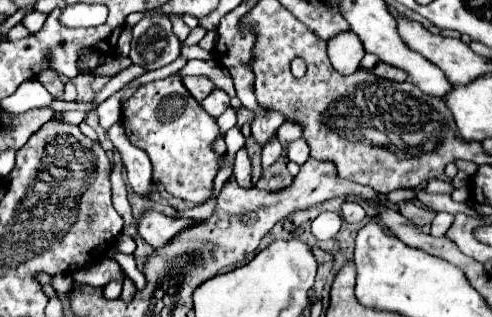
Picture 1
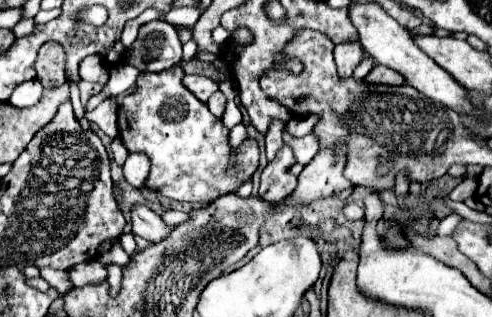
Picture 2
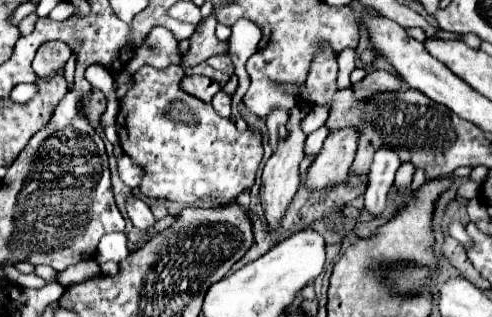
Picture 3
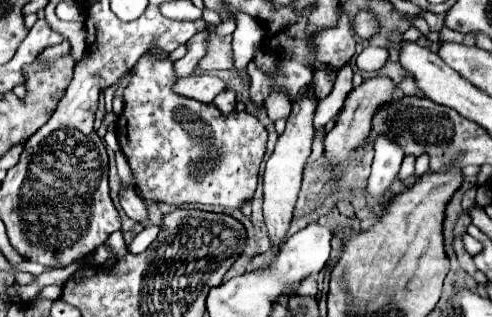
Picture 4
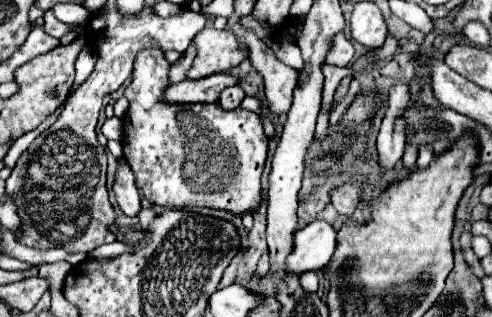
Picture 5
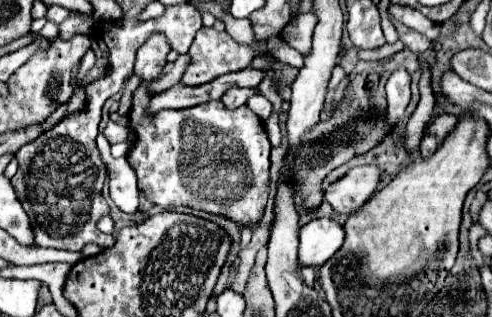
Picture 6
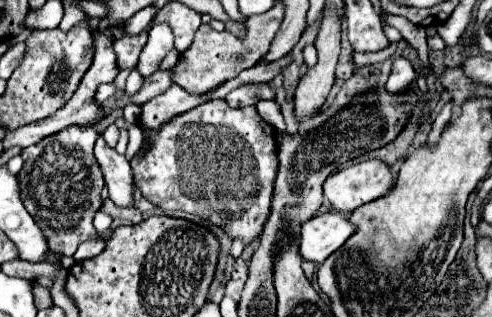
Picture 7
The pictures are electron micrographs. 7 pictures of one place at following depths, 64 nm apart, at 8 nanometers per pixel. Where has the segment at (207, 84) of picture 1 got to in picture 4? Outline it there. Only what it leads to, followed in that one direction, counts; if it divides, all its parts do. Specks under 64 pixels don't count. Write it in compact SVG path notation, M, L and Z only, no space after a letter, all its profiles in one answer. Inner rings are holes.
M192 74L188 78L180 78L172 90L184 98L192 98L192 100L198 100L198 102L212 102L222 90L226 88L226 82L220 80L218 76L214 74L204 74L204 76L198 76L198 74Z

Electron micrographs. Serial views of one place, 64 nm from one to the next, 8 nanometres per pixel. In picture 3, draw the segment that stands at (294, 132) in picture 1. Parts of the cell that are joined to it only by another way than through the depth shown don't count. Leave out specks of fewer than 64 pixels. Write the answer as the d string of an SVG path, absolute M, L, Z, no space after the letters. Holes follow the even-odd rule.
M316 106L316 108L312 108L312 112L304 118L304 124L302 124L304 132L310 134L310 132L318 130L320 126L324 126L326 120L328 120L328 112L330 112L328 106Z

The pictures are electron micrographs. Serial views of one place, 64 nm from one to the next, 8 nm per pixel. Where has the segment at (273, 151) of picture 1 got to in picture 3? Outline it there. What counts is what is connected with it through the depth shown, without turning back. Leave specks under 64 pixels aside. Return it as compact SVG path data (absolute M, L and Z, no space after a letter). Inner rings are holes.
M274 108L268 118L266 118L266 124L268 124L268 130L270 130L270 146L276 148L278 144L278 126L280 124L286 124L288 122L288 116L290 112L288 110L282 110L282 108Z

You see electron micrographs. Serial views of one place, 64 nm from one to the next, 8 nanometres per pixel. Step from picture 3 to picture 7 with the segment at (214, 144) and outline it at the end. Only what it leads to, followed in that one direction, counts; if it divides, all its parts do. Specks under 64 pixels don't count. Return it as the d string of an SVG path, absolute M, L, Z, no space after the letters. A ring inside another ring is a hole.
M160 22L160 24L154 24L150 34L148 34L148 42L140 54L140 60L138 60L138 72L142 76L150 76L152 72L158 70L162 58L174 48L174 34L172 34L172 28L166 24L166 22ZM214 98L176 116L176 120L162 126L162 130L150 132L150 138L150 150L142 158L132 160L134 186L140 188L146 200L162 210L182 210L200 216L222 228L232 240L242 240L244 246L250 246L260 236L270 214L274 178L278 172L278 144L276 130L260 118L254 106L234 110L224 98Z

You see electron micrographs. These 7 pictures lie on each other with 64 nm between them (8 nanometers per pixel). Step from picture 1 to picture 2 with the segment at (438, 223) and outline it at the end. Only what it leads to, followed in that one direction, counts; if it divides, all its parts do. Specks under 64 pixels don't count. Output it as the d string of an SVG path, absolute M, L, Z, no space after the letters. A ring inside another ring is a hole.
M450 214L450 216L446 216L446 218L440 222L436 234L438 234L438 236L452 236L452 234L456 232L460 220L462 220L462 218L460 218L458 214Z

